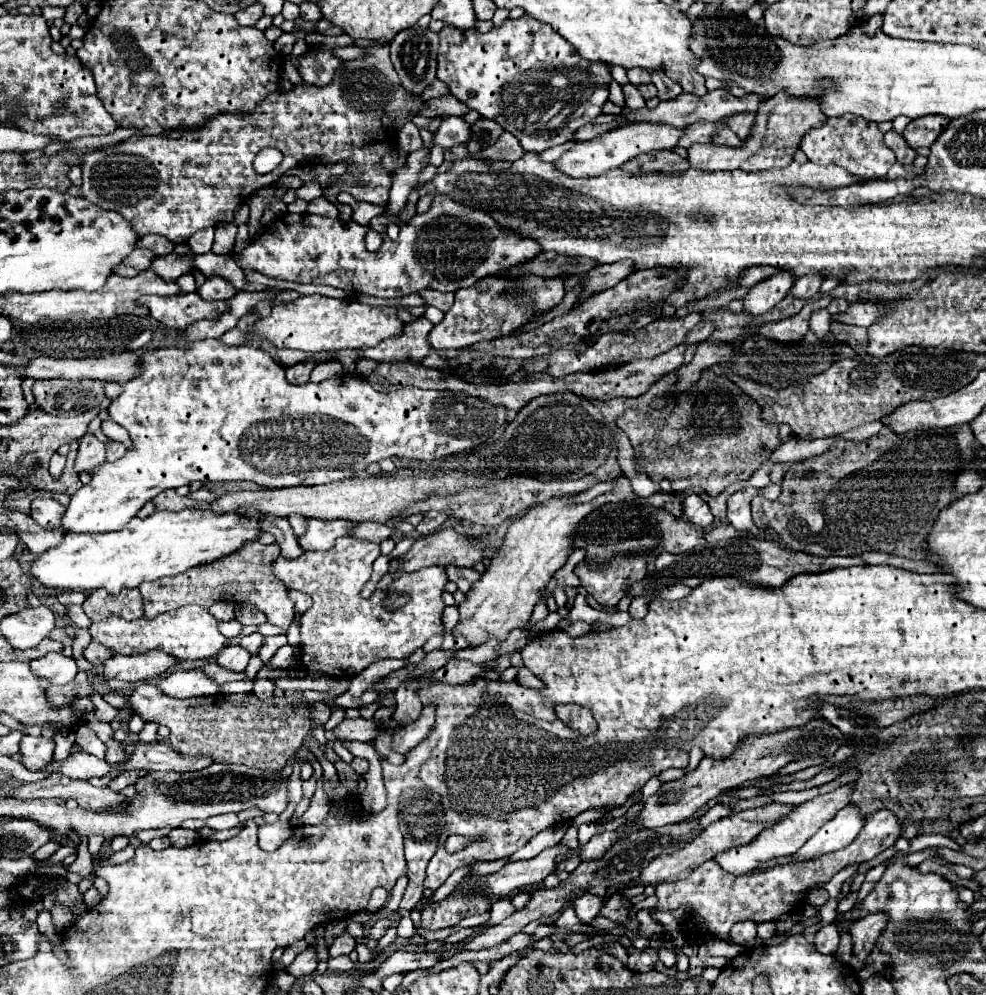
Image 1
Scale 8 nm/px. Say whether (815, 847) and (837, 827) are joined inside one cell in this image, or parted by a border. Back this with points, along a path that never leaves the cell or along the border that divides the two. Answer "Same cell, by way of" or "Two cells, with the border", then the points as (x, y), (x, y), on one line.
Same cell, by way of (827, 837)

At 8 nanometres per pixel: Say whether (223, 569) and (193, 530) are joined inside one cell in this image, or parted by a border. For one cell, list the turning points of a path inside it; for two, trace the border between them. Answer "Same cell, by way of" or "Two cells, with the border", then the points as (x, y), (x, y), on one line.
Two cells, with the border (161, 578), (176, 576), (176, 574), (187, 572), (196, 566), (221, 560), (230, 554), (240, 551), (241, 547), (244, 547), (248, 542), (257, 541)

